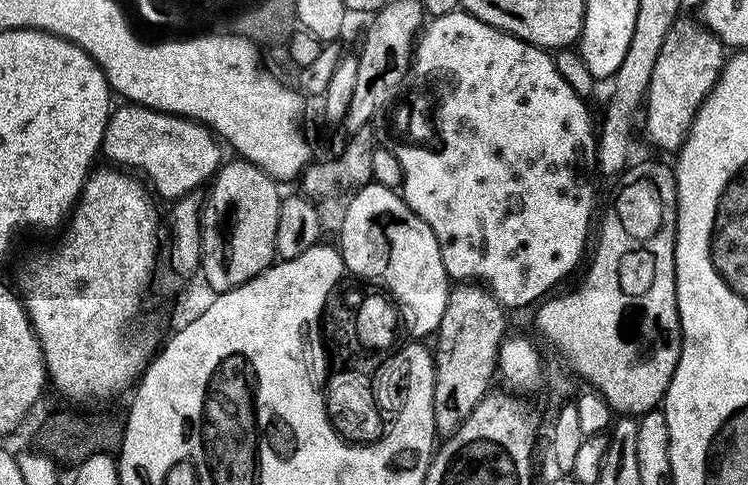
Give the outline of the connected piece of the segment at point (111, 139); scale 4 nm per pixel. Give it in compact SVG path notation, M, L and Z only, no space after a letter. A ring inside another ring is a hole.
M124 102L121 105L108 117L103 155L114 155L116 148L129 148L136 152L136 164L148 175L147 183L157 197L165 196L168 202L175 202L181 196L197 191L201 187L199 184L207 185L216 175L222 164L221 145L207 124L183 116L169 116L166 112L155 112L153 108L144 108L141 104Z

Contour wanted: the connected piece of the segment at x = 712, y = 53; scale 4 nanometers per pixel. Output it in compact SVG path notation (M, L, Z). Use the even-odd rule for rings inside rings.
M679 16L671 24L666 41L659 50L644 108L648 136L658 147L674 152L684 144L692 119L716 84L725 59L722 41L697 19L694 21L686 16Z

